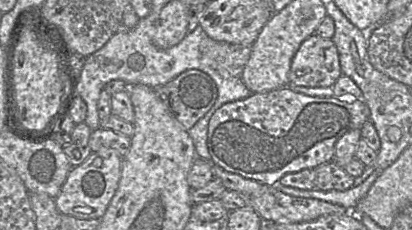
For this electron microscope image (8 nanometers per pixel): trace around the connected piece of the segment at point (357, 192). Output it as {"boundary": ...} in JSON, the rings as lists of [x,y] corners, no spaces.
{"boundary":[[[377,169],[370,174],[361,184],[357,184],[345,191],[329,190],[323,191],[318,188],[312,190],[298,189],[294,187],[287,187],[285,185],[277,184],[283,193],[301,198],[312,198],[321,201],[326,201],[332,204],[341,205],[348,209],[355,209],[357,203],[367,194],[374,181],[383,172]]]}

